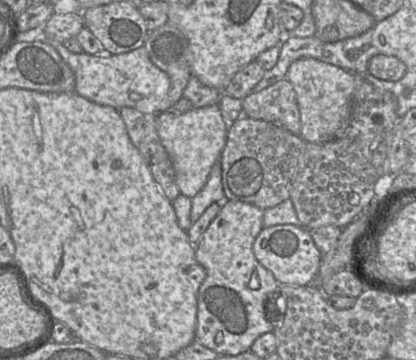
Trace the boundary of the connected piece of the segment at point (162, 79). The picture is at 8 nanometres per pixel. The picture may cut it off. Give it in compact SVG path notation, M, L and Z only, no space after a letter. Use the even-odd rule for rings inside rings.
M49 42L72 69L76 78L75 91L97 104L116 108L132 107L143 113L169 111L170 78L150 59L145 46L121 54L91 55L73 53L63 43Z

